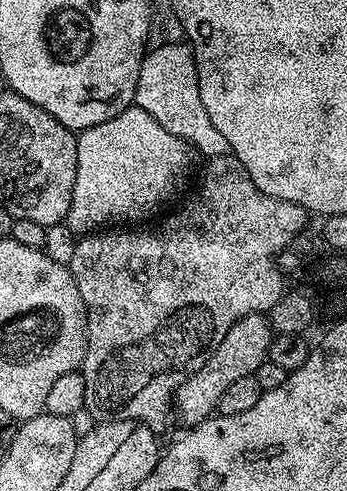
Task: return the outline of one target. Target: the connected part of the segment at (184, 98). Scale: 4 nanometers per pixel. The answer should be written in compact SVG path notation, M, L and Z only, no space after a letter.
M189 44L165 45L153 47L142 58L140 79L136 83L136 95L133 104L148 111L164 131L172 131L180 139L190 144L191 150L203 153L203 158L224 157L230 153L227 141L220 131L208 119L204 111L204 102L200 99L200 83L194 62L194 51Z

